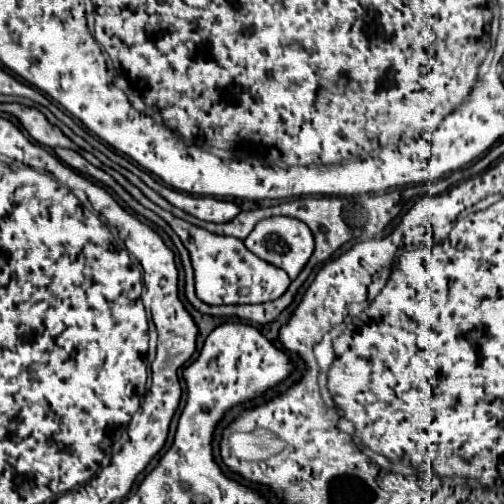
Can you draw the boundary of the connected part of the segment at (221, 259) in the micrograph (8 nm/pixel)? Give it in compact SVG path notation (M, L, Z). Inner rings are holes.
M114 173L114 179L144 207L152 209L154 213L158 213L162 219L166 219L172 229L178 233L178 237L182 239L184 247L190 251L190 259L194 265L194 275L196 275L196 293L198 297L202 297L202 301L208 301L210 305L238 305L238 303L266 303L266 301L274 301L278 299L290 285L290 277L274 267L268 265L266 261L262 261L260 257L254 257L254 253L250 253L246 249L246 245L236 239L236 237L224 237L224 235L214 235L214 233L198 233L196 225L190 225L182 219L176 219L172 213L164 211L162 207L154 205L138 187L134 187L130 181L126 181L122 175ZM238 287L248 287L250 295L242 297L238 295Z

